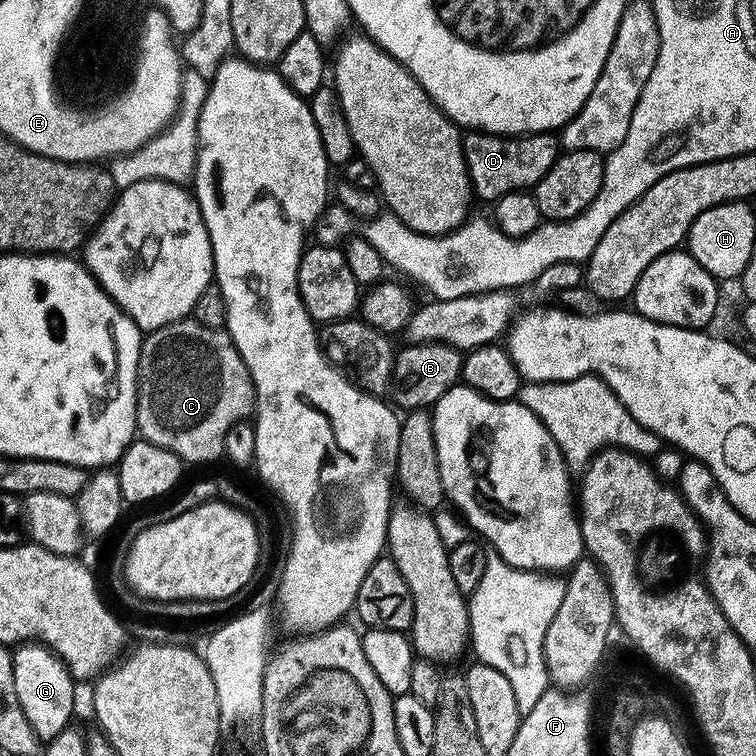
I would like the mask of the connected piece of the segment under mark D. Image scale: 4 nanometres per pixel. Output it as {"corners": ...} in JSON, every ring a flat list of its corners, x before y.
{"corners":[[472,130,463,137,464,161,472,191,489,202,501,200,511,192,535,189,536,184,554,166,558,155,558,140,552,134,497,134]]}

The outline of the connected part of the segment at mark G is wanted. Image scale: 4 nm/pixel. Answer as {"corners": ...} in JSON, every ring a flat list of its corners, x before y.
{"corners":[[39,642,21,643,12,653,12,661,14,662,14,691,18,694,18,703,22,705,26,719,30,721,30,726,34,726,41,741,50,741,63,728,73,723,72,711,76,708,77,685,65,664]]}

